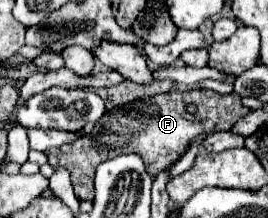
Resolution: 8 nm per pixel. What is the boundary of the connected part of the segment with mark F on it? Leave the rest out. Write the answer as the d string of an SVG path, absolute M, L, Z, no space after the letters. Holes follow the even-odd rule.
M193 90L193 92L167 92L159 96L149 96L141 98L139 106L137 102L113 108L101 118L91 132L81 136L73 144L63 144L61 148L49 148L45 150L45 156L49 164L57 168L65 168L71 174L71 182L75 188L75 196L79 200L89 200L93 202L93 178L95 178L95 168L119 154L139 154L145 162L145 168L151 176L157 176L157 172L169 168L185 148L193 142L197 134L209 132L215 126L219 130L229 130L235 120L243 118L249 110L241 104L239 94L217 94L213 90ZM195 104L197 112L189 114L187 106Z

